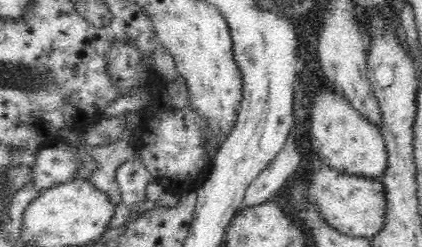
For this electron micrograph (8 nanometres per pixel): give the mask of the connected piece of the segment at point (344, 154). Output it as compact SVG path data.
M319 80L319 89L311 93L310 104L312 108L308 132L315 153L329 161L329 166L336 171L369 179L380 179L388 167L388 151L379 127L361 115L345 99L343 92L323 90L322 80Z

